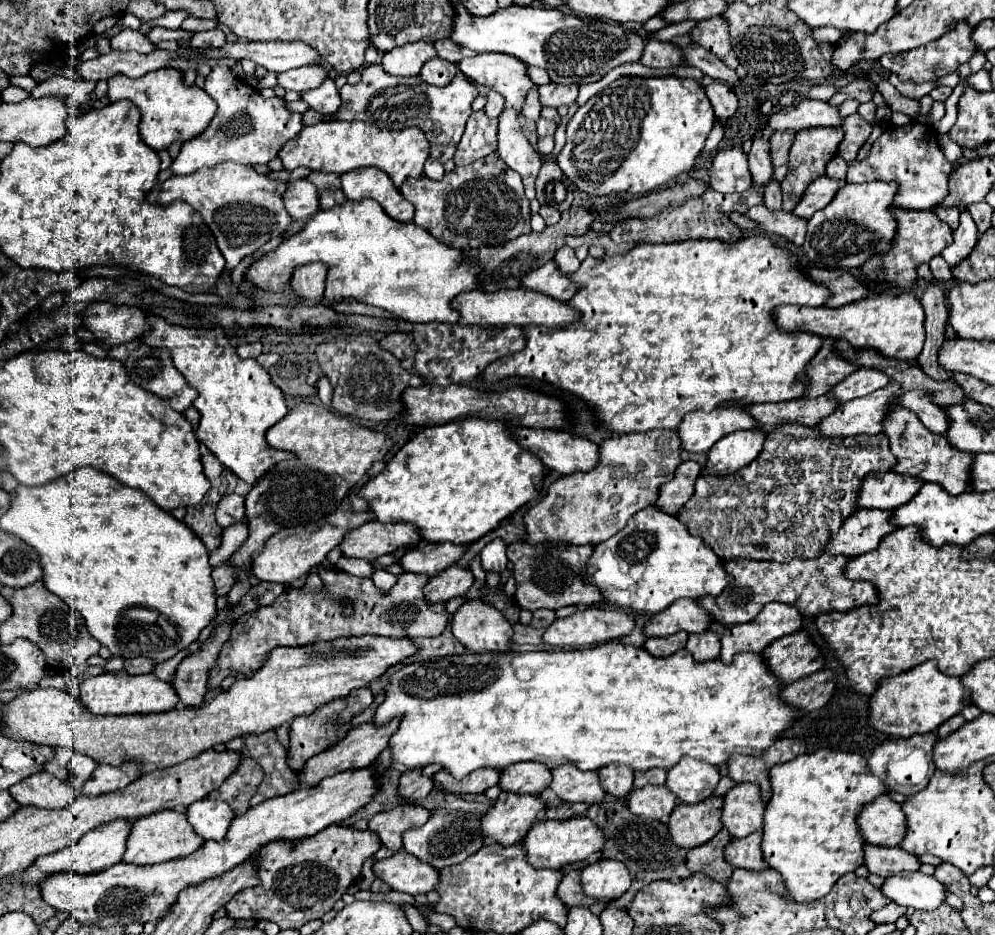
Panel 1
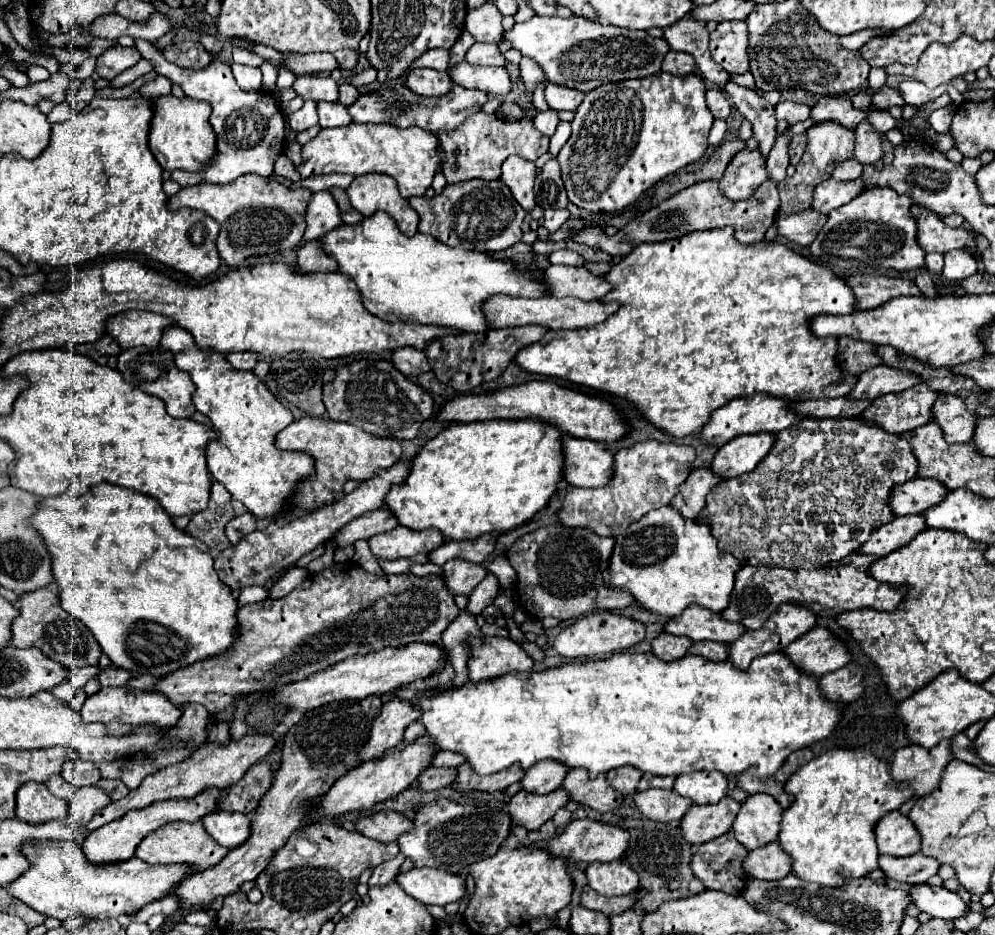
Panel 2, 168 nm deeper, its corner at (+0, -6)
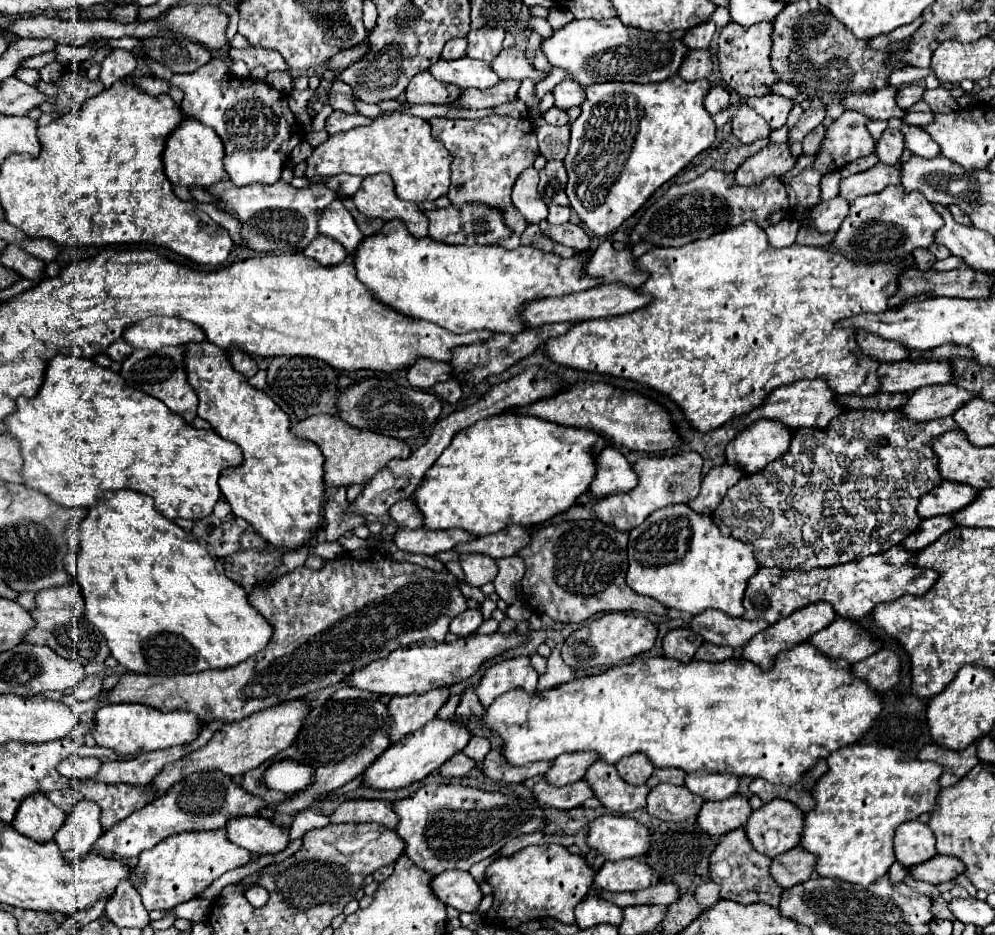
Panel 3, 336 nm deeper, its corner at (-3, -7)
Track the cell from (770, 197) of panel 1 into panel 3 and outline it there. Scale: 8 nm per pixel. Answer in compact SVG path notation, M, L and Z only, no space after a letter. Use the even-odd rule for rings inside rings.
M812 98L810 102L810 108L804 110L802 118L798 120L798 124L790 130L790 142L798 142L798 140L804 140L804 136L808 132L812 132L816 126L820 126L826 118L826 106L822 104L820 98Z

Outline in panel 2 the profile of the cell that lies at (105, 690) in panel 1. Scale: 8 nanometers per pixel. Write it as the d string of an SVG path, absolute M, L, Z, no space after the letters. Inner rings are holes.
M103 687L99 693L89 695L85 699L85 705L81 709L85 723L103 723L107 725L107 733L111 735L125 735L131 727L137 725L159 725L163 729L173 727L177 719L181 717L181 711L163 695L157 691L131 691L127 687Z

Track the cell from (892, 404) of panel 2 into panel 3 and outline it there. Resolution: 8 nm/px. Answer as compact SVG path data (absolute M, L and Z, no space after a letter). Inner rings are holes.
M936 384L936 386L924 386L910 394L906 406L902 406L904 416L926 422L934 418L952 416L962 404L976 398L976 392L964 390L954 384Z

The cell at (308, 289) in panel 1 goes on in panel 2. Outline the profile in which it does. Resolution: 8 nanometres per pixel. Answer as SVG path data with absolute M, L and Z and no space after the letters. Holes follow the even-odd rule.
M307 241L297 251L297 269L299 273L331 273L337 269L337 263L325 257L319 241Z

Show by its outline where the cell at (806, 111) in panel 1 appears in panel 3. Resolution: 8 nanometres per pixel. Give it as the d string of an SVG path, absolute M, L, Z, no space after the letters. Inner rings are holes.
M892 86L864 92L864 94L852 94L842 100L842 104L848 110L856 110L862 114L868 114L870 120L890 120L890 118L904 118L906 112L896 106L896 90Z

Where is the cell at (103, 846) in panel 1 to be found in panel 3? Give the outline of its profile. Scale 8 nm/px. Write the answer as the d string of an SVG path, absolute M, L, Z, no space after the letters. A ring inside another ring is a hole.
M200 772L200 774L188 774L184 782L176 782L168 794L162 794L160 798L154 798L144 808L136 810L124 822L118 822L114 828L104 832L94 848L114 852L118 856L138 856L142 850L154 848L160 840L180 834L180 832L202 832L202 830L216 830L224 828L228 820L238 816L260 816L264 810L264 802L260 798L254 798L254 794L248 794L242 786L238 786L228 774L220 772Z

